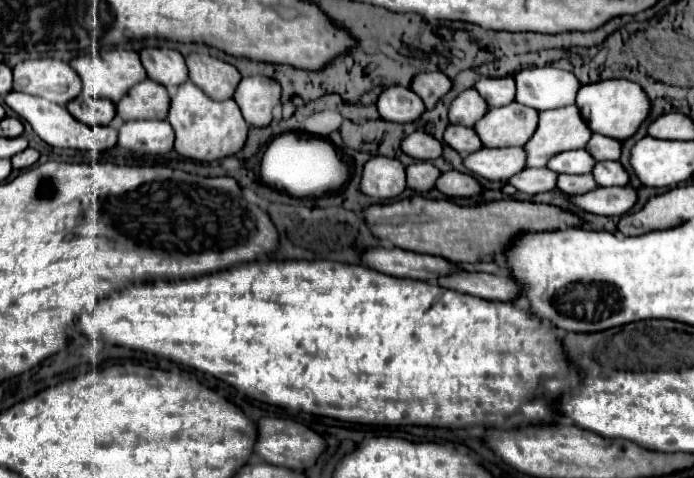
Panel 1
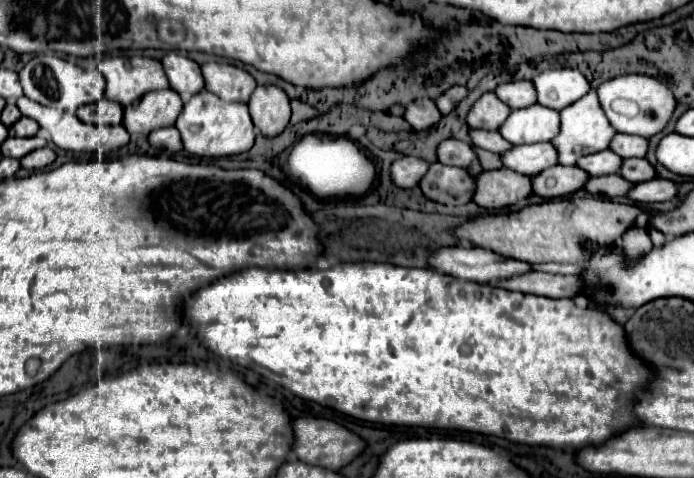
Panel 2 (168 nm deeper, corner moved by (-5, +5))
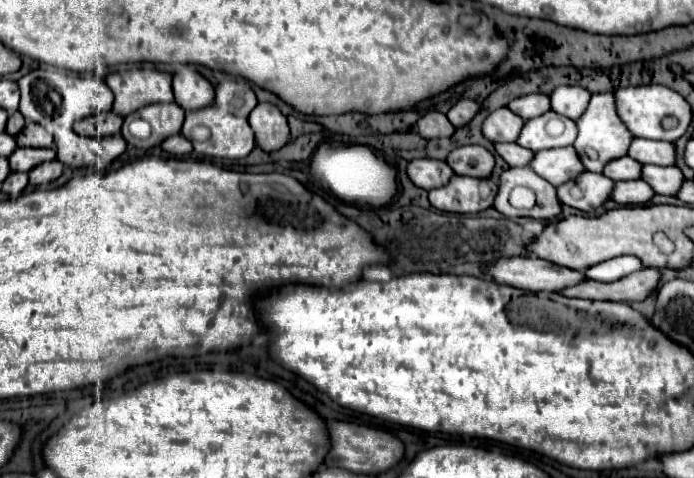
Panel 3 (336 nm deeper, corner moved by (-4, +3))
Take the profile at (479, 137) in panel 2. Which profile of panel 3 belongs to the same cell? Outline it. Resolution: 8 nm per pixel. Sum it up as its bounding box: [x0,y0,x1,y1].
[495,143,535,167]

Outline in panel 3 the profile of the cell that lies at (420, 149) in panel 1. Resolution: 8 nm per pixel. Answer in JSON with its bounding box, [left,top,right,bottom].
[447,145,495,179]

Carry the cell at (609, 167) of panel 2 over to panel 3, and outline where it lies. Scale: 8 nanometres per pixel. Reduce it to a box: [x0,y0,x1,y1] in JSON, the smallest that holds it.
[603,157,643,181]

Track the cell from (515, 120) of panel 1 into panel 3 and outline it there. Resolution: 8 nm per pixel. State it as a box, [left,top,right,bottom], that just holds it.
[517,111,577,151]

